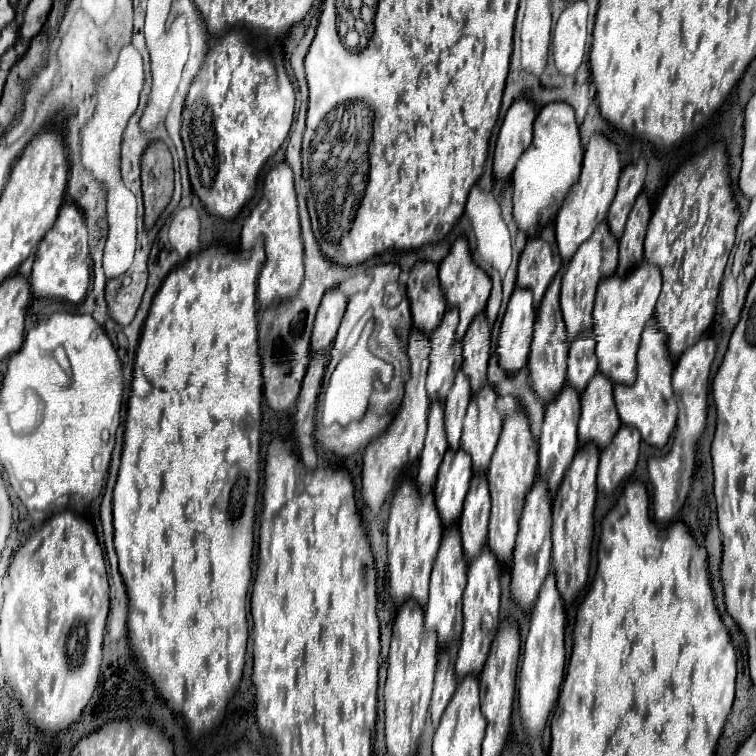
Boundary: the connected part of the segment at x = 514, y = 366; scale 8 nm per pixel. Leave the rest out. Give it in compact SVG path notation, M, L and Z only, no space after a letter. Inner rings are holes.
M517 288L517 292L513 292L507 304L507 312L497 342L499 366L507 374L515 374L521 368L525 368L529 346L533 340L533 322L535 322L533 294Z

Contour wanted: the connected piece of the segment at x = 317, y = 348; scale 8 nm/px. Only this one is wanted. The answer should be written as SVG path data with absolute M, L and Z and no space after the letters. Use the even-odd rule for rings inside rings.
M339 288L329 290L323 296L321 308L319 308L317 318L315 318L313 338L311 338L313 354L325 354L327 352L327 348L331 346L331 342L337 336L337 328L341 324L343 314L345 314L345 306L347 306L347 298Z

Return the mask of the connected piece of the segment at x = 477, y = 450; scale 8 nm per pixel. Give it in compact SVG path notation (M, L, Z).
M489 384L483 386L481 392L471 398L463 424L461 448L473 458L473 470L479 474L487 472L503 426L495 400L495 388Z

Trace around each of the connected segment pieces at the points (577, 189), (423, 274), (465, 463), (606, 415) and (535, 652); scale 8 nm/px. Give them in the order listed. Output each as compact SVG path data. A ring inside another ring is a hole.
M595 134L585 150L585 160L583 160L583 170L579 182L573 186L571 194L567 196L565 204L561 206L557 220L555 220L555 234L557 234L557 246L559 254L565 262L573 258L577 248L593 234L597 224L601 224L609 212L609 206L615 198L617 192L617 180L621 174L621 160L619 160L619 150L613 142L609 142L605 136Z
M415 264L407 282L407 296L411 304L413 326L429 336L441 324L443 314L447 310L435 264Z
M463 450L445 454L435 482L435 504L445 528L459 522L471 476L471 458Z
M597 372L581 394L579 444L595 444L601 450L613 440L619 428L621 420L615 408L613 382Z
M549 574L541 588L537 604L531 610L531 626L519 674L519 716L529 736L539 736L543 732L551 708L559 696L563 668L565 668L565 612L563 600L555 586L555 578Z

